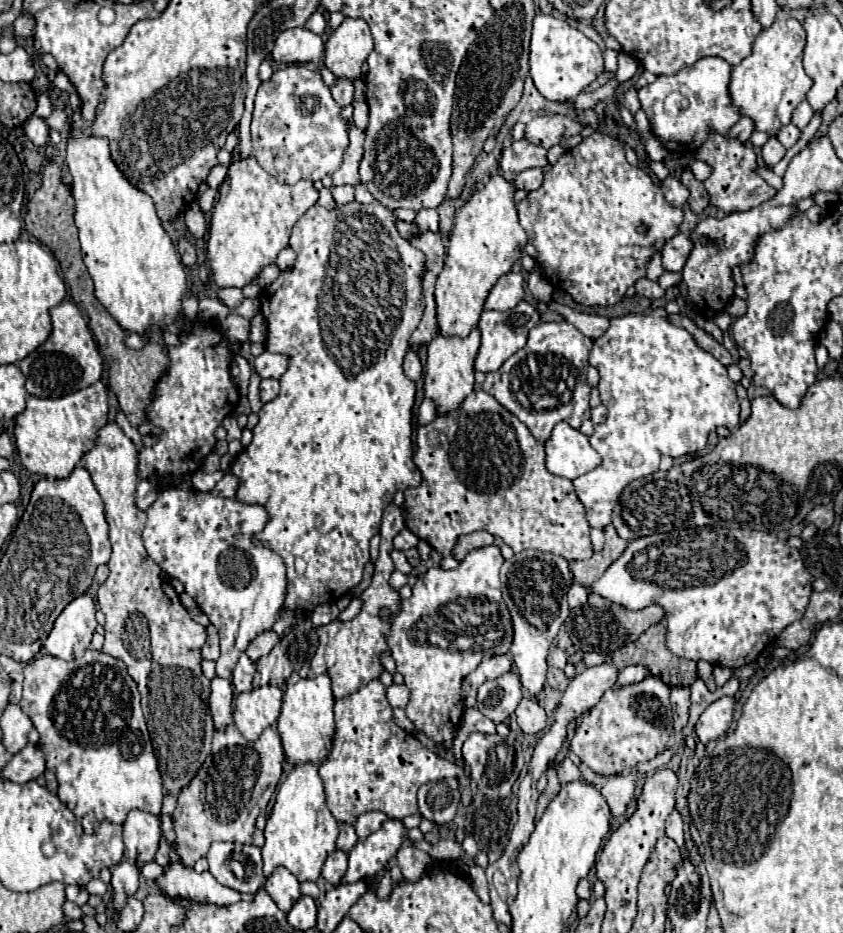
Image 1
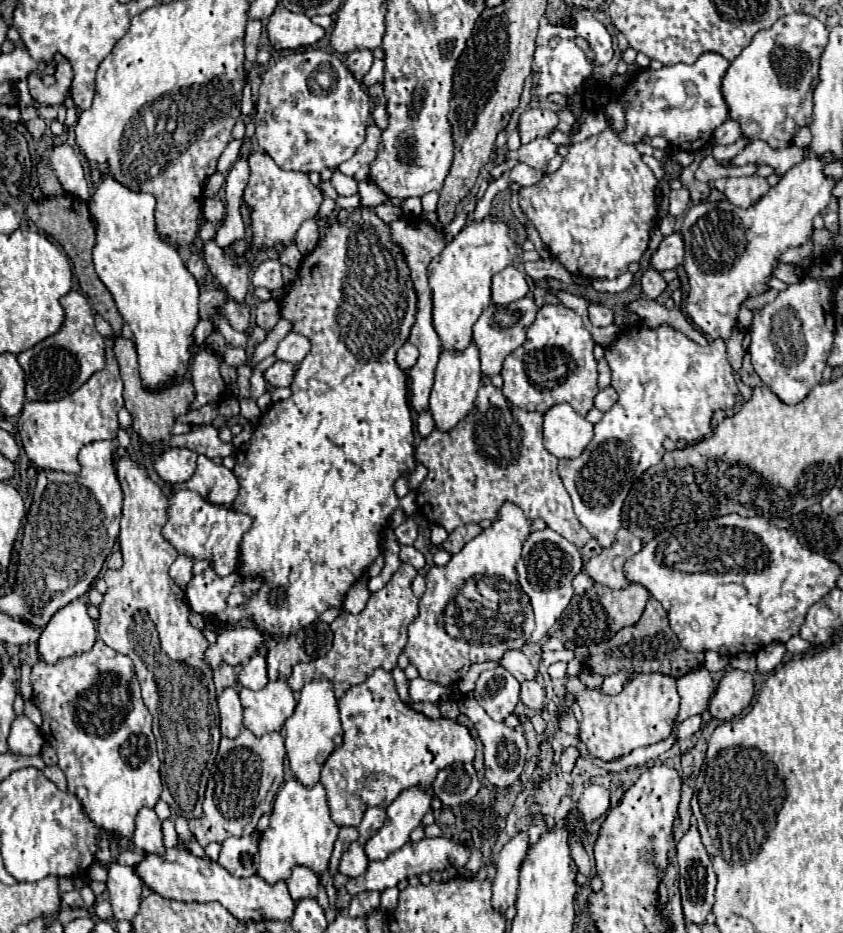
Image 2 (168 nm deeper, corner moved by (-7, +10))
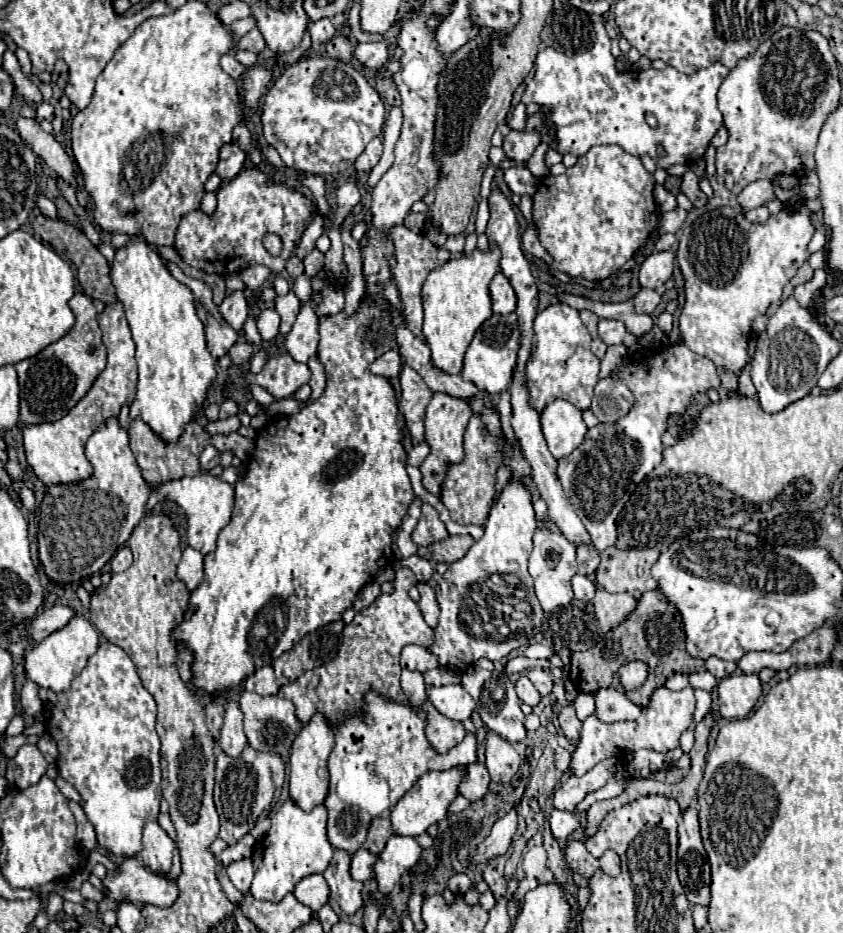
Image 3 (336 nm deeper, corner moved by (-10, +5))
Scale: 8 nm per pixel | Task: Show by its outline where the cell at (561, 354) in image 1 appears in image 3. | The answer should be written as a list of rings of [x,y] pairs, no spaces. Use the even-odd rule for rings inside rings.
[[[562,302],[542,310],[534,320],[534,344],[536,348],[532,350],[526,368],[532,406],[542,412],[546,404],[562,398],[574,404],[578,410],[590,408],[594,386],[598,382],[600,360],[590,352],[590,334],[578,316],[578,310]]]

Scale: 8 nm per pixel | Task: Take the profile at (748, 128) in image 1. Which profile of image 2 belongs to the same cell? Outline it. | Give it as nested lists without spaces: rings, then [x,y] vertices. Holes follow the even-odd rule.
[[[727,119],[727,121],[713,133],[715,143],[721,143],[721,145],[731,145],[731,143],[735,143],[739,137],[741,137],[741,125],[739,125],[739,121],[735,121],[735,119]]]

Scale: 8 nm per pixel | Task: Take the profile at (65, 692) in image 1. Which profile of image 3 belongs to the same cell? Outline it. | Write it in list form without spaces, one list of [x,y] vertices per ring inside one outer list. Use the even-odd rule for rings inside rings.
[[[102,642],[96,654],[88,660],[70,690],[58,694],[58,702],[50,708],[48,732],[58,744],[60,758],[56,762],[58,774],[70,782],[82,796],[82,810],[94,824],[96,842],[114,856],[136,856],[142,850],[144,824],[158,818],[160,792],[160,738],[156,734],[156,702],[142,686],[130,656],[110,644]]]

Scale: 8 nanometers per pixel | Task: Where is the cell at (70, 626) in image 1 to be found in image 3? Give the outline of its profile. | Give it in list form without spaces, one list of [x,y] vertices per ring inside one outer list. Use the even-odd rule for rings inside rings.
[[[74,616],[68,622],[68,626],[64,626],[60,632],[52,632],[48,638],[38,642],[26,654],[26,676],[40,688],[64,692],[70,688],[70,682],[84,670],[88,658],[96,652],[96,648],[98,648],[96,628],[84,616]]]

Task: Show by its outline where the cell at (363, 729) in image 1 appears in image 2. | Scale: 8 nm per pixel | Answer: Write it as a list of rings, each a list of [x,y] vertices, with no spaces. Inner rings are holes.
[[[385,669],[373,671],[365,683],[345,691],[345,695],[339,699],[339,717],[345,731],[343,745],[329,755],[321,771],[321,783],[327,791],[331,817],[339,827],[357,827],[367,807],[389,807],[393,799],[405,789],[419,787],[427,791],[439,769],[445,769],[453,763],[473,763],[475,757],[475,741],[469,735],[467,727],[459,725],[453,719],[433,721],[413,711],[399,699],[393,675]]]

